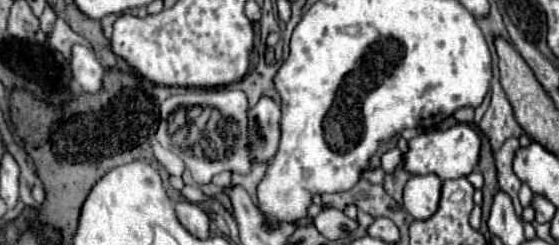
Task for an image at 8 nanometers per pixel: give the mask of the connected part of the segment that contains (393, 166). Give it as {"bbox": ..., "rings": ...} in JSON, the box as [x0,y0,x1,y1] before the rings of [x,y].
{"bbox":[381,148,401,174],"rings":[[[395,148],[395,150],[389,150],[387,154],[383,154],[383,158],[381,158],[381,166],[383,166],[383,170],[387,172],[387,174],[393,174],[397,168],[399,168],[399,164],[401,164],[401,152]]]}

